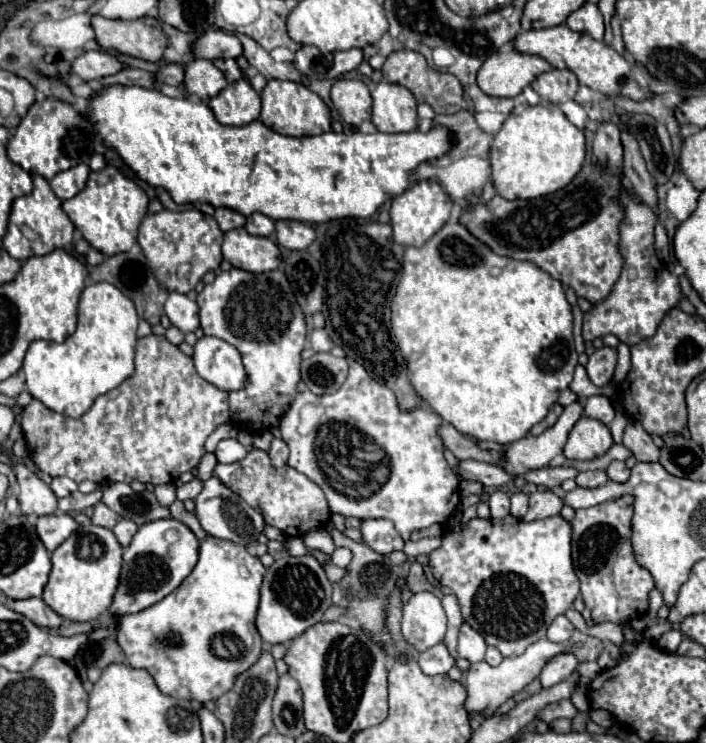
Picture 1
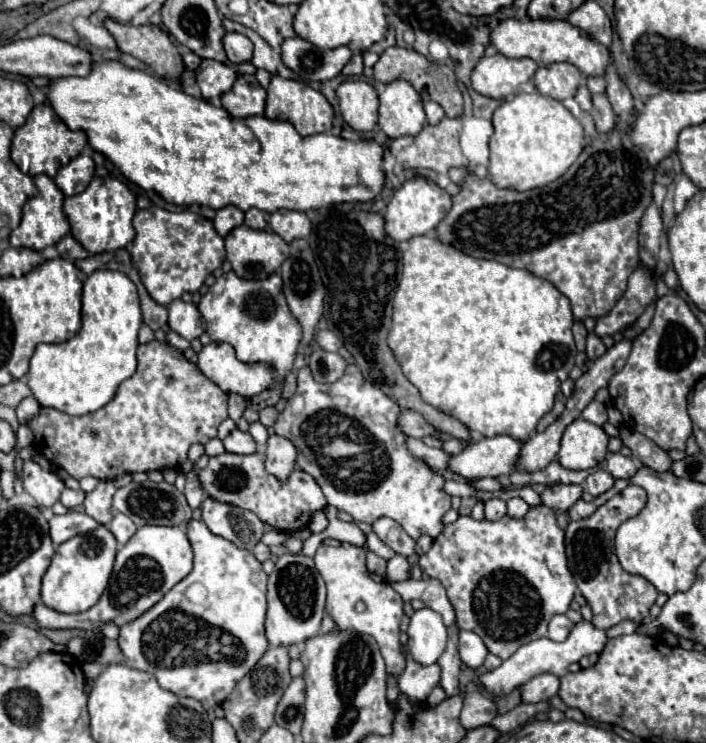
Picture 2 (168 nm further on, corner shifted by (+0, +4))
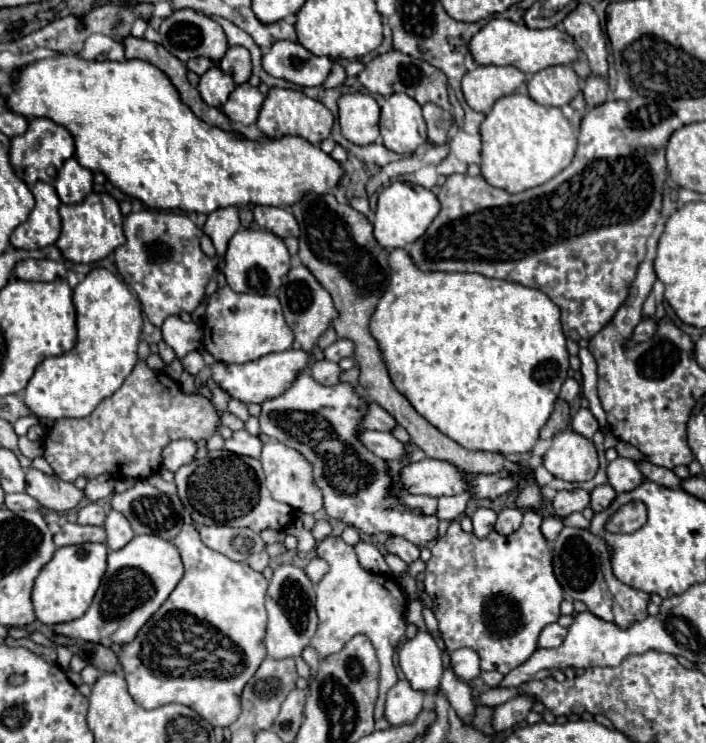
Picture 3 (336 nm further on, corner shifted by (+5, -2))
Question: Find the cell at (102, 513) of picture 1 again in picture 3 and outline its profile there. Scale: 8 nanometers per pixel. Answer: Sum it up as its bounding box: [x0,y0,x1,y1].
[78,502,106,526]

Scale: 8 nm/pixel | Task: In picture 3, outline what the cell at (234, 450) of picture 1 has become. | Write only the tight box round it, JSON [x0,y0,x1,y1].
[226,430,262,458]

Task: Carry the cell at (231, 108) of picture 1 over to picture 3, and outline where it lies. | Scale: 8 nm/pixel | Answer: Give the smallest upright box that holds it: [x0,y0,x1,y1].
[222,84,264,126]

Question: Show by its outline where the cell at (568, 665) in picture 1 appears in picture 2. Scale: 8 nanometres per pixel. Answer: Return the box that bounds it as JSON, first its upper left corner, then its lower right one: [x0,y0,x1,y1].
[521,674,561,702]

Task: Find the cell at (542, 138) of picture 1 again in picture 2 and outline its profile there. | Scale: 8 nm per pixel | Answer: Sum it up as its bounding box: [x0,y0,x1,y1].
[489,94,583,190]

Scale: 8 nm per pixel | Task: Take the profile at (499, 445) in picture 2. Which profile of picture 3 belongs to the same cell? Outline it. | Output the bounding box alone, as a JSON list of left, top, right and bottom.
[400,458,464,496]

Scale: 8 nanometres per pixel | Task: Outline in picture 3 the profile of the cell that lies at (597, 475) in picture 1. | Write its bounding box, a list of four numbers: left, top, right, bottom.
[590,484,616,512]

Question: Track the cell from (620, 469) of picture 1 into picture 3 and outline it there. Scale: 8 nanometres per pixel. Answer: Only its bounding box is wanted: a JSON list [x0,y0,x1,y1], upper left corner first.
[608,456,644,494]

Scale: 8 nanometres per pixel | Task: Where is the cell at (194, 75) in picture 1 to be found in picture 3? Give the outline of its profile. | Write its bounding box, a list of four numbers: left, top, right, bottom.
[200,66,236,108]

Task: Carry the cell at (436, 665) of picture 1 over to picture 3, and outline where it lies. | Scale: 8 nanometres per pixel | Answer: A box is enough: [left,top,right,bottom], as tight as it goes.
[384,680,424,726]

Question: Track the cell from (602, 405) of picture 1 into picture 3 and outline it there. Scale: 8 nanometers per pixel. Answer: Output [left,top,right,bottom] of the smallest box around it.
[572,408,598,440]

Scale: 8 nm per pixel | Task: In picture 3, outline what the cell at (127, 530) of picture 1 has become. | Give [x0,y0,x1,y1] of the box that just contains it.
[104,510,134,550]

